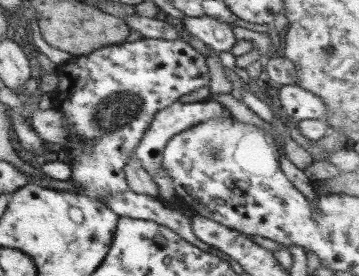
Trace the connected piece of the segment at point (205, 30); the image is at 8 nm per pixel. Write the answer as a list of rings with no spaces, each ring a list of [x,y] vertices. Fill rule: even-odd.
[[[210,16],[184,18],[183,24],[193,36],[202,40],[217,52],[230,52],[238,41],[232,25]]]

